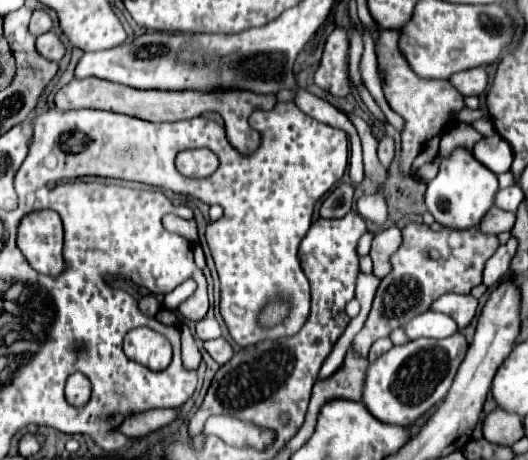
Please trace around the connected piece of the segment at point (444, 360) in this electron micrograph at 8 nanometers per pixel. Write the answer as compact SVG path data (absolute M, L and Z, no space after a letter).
M459 332L443 340L417 338L405 346L393 346L387 354L369 364L363 388L363 404L377 420L383 420L385 424L409 426L445 398L457 368L465 358L467 346L465 336Z

